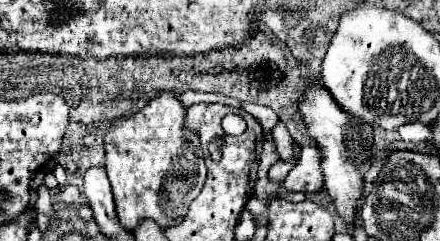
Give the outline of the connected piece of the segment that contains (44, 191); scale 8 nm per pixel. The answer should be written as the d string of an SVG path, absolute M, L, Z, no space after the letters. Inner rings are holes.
M44 184L38 189L38 198L35 206L39 213L46 213L49 215L50 219L54 219L54 209L51 203L50 190Z

